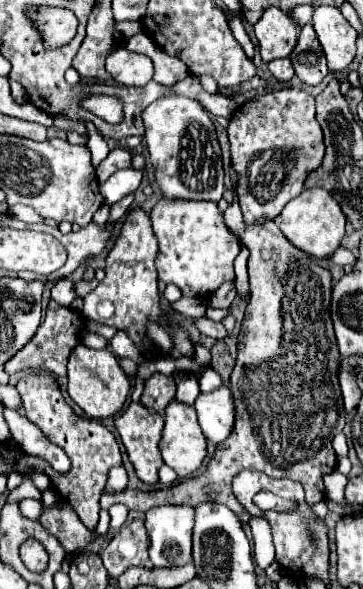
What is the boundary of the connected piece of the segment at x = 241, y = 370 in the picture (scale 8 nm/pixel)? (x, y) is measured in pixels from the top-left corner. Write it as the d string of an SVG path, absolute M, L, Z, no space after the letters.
M236 201L226 209L224 221L250 249L250 303L240 325L236 367L228 383L236 401L236 423L232 433L216 447L216 455L200 477L148 493L132 489L104 493L100 499L102 509L122 503L132 511L146 513L150 507L160 505L192 507L204 501L216 501L228 505L240 523L248 525L250 515L232 493L232 477L242 469L264 471L276 479L288 477L300 481L310 505L324 499L322 477L336 467L332 439L344 429L344 407L336 363L340 353L330 321L330 271L320 267L306 253L296 251L274 221L248 227L242 221L242 211Z

